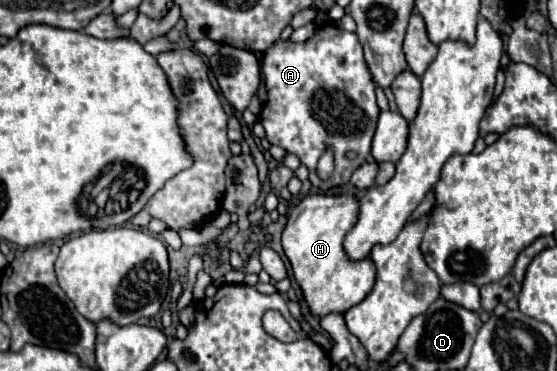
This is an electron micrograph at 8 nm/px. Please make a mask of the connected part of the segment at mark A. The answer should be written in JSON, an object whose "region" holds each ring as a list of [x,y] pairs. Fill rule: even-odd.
{"region":[[[328,24],[318,28],[306,42],[276,42],[264,52],[262,78],[268,100],[260,112],[260,122],[268,142],[300,158],[310,170],[314,190],[328,192],[344,186],[352,172],[366,162],[380,114],[372,74],[364,62],[358,36],[344,30],[340,32],[338,26]],[[326,148],[334,154],[334,174],[324,182],[316,176],[316,162]],[[350,152],[354,152],[356,158],[350,158]]]}

